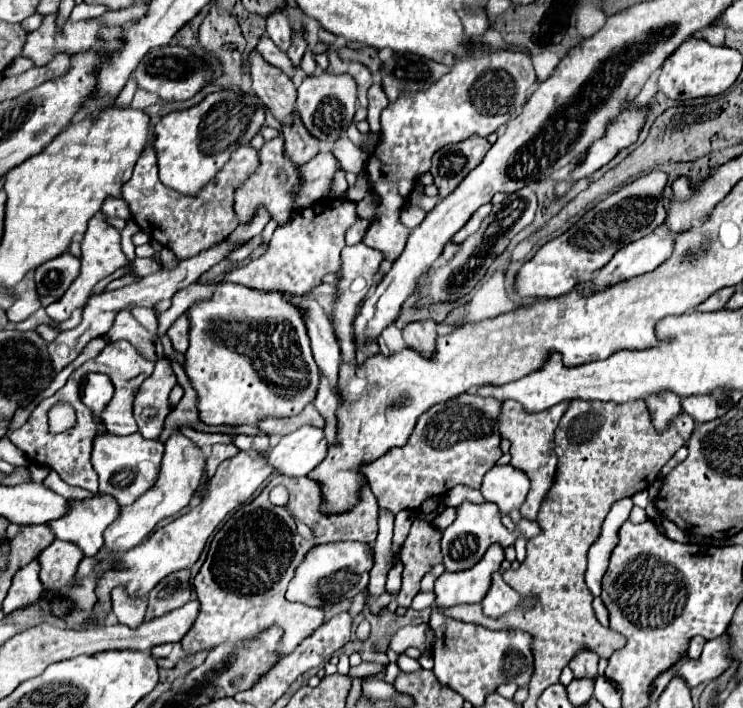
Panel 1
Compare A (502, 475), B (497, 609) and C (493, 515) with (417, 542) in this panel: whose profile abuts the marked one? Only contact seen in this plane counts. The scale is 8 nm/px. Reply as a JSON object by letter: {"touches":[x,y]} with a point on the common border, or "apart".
{"A":"apart","B":"apart","C":{"touches":[440,547]}}

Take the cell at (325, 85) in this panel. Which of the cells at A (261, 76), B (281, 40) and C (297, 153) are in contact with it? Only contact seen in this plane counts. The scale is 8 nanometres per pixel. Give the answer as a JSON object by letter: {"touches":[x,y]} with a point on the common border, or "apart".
{"A":{"touches":[296,100]},"B":"apart","C":{"touches":[306,128]}}

